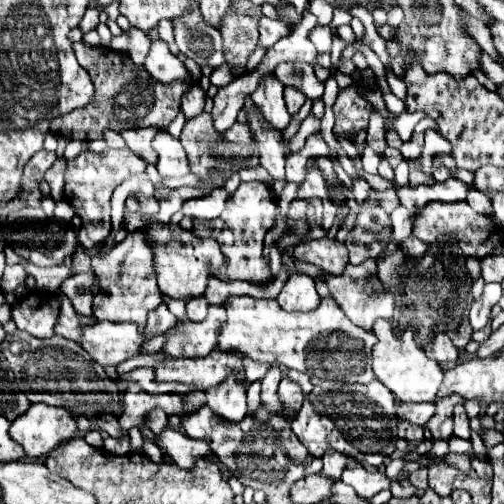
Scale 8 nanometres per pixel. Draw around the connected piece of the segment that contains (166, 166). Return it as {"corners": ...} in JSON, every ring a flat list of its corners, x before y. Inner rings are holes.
{"corners":[[158,132,152,142,156,154,158,154,158,172,160,176,184,176,190,172,186,152,180,144,180,140,172,138,168,132]]}

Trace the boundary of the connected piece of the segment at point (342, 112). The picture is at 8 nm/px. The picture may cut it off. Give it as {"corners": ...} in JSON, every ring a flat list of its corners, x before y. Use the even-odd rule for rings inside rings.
{"corners":[[356,86,342,88,334,104,334,114,336,114,334,134,350,140,352,134,368,128,370,112,372,106,358,94]]}

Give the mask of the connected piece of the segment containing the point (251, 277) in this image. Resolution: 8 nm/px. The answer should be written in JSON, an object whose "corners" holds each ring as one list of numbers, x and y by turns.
{"corners":[[242,182,238,186,238,190,234,192,227,200,227,209,220,217,214,219,212,223,216,224,217,234,216,240,220,246,220,250,226,256,226,272,220,272,218,278,222,280,248,280,252,284,268,284,274,280,272,270,264,258,264,236,268,230,272,230,276,226,276,214,274,218,268,218,268,202,276,202,276,196,272,192,270,186,262,184,262,182]]}

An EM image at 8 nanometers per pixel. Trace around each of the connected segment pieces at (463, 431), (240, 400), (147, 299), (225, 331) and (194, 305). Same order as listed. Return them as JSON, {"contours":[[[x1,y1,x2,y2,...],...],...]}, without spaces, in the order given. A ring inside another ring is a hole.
{"contours":[[[458,404,454,408,454,436,468,440,470,438,470,426,468,426,468,416,464,412,464,406]],[[226,380,222,388,214,388,214,392,206,392,208,406,214,414,228,422,240,422,246,416,246,392,234,384,234,380]],[[142,236,138,266,132,266,132,270,126,270,124,274,118,274,116,278,102,282,100,292,94,296,94,314,96,314,98,320,134,322,138,328,144,328,146,326,146,314,150,310,154,310,160,302,162,302,162,292,158,292,158,286,156,286,156,280,154,280,150,246,144,244,144,236]],[[230,296,224,304,226,308,226,324,218,332,218,350,222,352,240,352,256,362,278,362,286,368,294,368,298,372,304,372,310,376,312,384,320,384,324,390,334,392,340,384,368,384,374,380,374,372,370,368,370,354,372,346,376,344,376,338,372,332,362,330,360,326,352,324,344,312,338,308,338,304,332,298,324,298,320,308,314,312,286,312,278,308,276,300,256,300,250,296]],[[192,298,186,302,186,318,194,322,202,322,208,312,208,302,204,298]]]}

